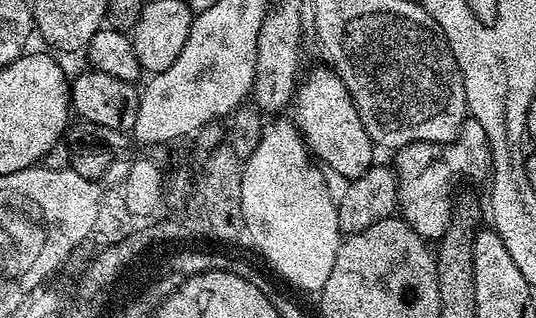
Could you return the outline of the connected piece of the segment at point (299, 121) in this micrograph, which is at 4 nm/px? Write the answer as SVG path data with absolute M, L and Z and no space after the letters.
M322 66L315 69L306 80L304 77L296 89L295 104L296 100L296 126L300 129L309 152L330 173L338 172L339 175L345 176L346 181L358 180L364 172L374 167L374 142L355 110L355 102L351 102L351 94L347 94L347 86L343 86L343 82L332 68Z

